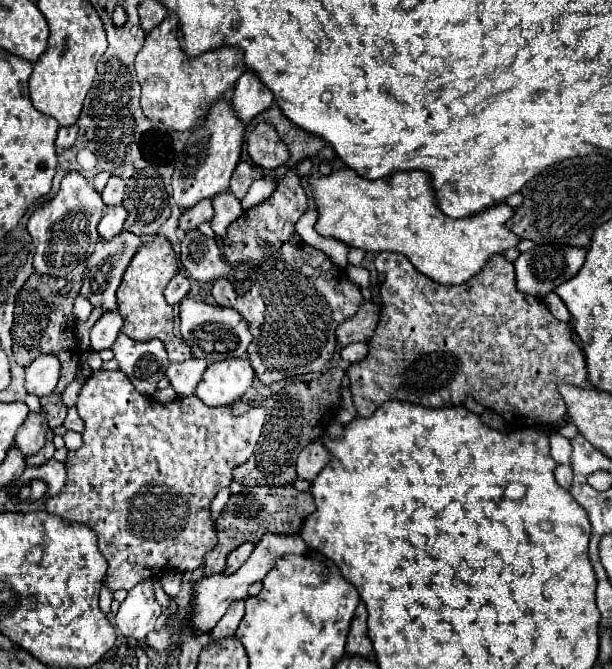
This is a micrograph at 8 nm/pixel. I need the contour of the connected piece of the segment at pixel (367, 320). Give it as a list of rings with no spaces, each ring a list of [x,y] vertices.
[[[363,302],[355,316],[341,322],[337,328],[339,346],[349,346],[353,342],[367,342],[379,322],[379,308],[371,302]]]

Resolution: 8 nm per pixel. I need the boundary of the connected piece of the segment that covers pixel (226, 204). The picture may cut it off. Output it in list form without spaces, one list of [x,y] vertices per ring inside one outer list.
[[[231,190],[217,194],[213,198],[213,208],[215,208],[215,216],[211,220],[211,228],[219,238],[223,238],[229,224],[243,214],[243,208],[241,208],[241,202],[233,196]]]

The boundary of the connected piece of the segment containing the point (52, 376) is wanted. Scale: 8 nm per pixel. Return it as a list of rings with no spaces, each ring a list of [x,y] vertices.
[[[51,354],[35,358],[27,366],[27,382],[25,388],[29,394],[35,396],[47,396],[51,390],[55,390],[57,380],[59,380],[59,360]]]

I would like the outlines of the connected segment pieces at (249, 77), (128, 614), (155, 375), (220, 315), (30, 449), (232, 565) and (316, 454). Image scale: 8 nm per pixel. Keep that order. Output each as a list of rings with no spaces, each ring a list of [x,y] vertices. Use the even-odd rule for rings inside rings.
[[[247,70],[235,84],[233,90],[233,108],[243,122],[249,122],[259,112],[267,110],[273,104],[271,90],[251,72]]]
[[[149,578],[129,590],[125,602],[121,602],[115,622],[125,638],[145,640],[147,634],[155,628],[159,614],[161,606],[155,600],[153,580]]]
[[[119,334],[111,350],[119,362],[119,370],[131,380],[135,390],[151,396],[157,390],[157,382],[165,376],[165,366],[169,366],[163,342],[135,342]]]
[[[185,298],[181,302],[181,336],[193,350],[193,356],[205,358],[207,362],[227,360],[227,358],[243,358],[247,346],[251,344],[253,336],[249,332],[247,320],[233,308],[211,306],[203,300]]]
[[[43,410],[29,412],[23,426],[17,430],[15,444],[21,452],[25,452],[25,456],[29,456],[41,450],[41,446],[47,442],[47,432],[49,432],[49,424],[47,424],[45,412]]]
[[[243,544],[243,546],[239,546],[237,550],[233,550],[229,556],[227,556],[227,568],[225,568],[225,574],[233,574],[233,572],[237,572],[241,566],[243,566],[243,562],[249,558],[249,554],[253,552],[253,544]]]
[[[317,440],[317,442],[311,442],[297,458],[297,478],[301,480],[313,480],[319,470],[323,468],[325,460],[329,460],[329,452],[325,452],[323,448],[323,442]]]

